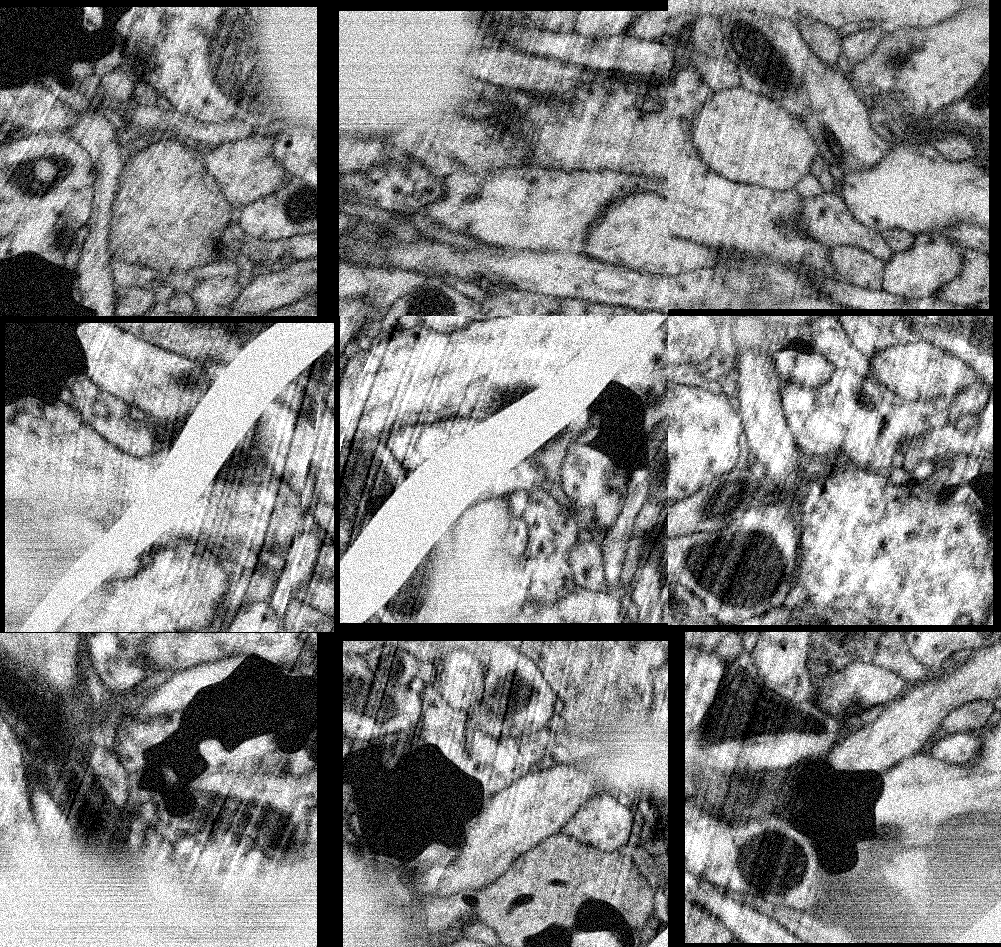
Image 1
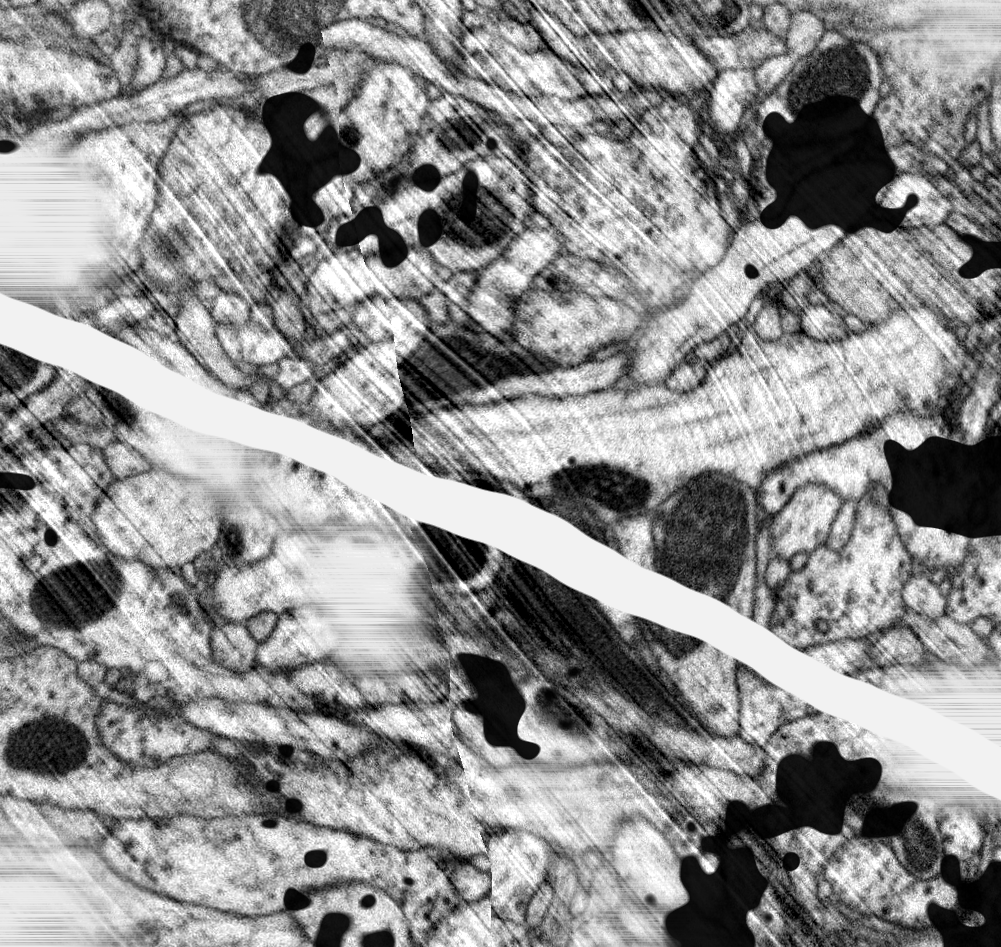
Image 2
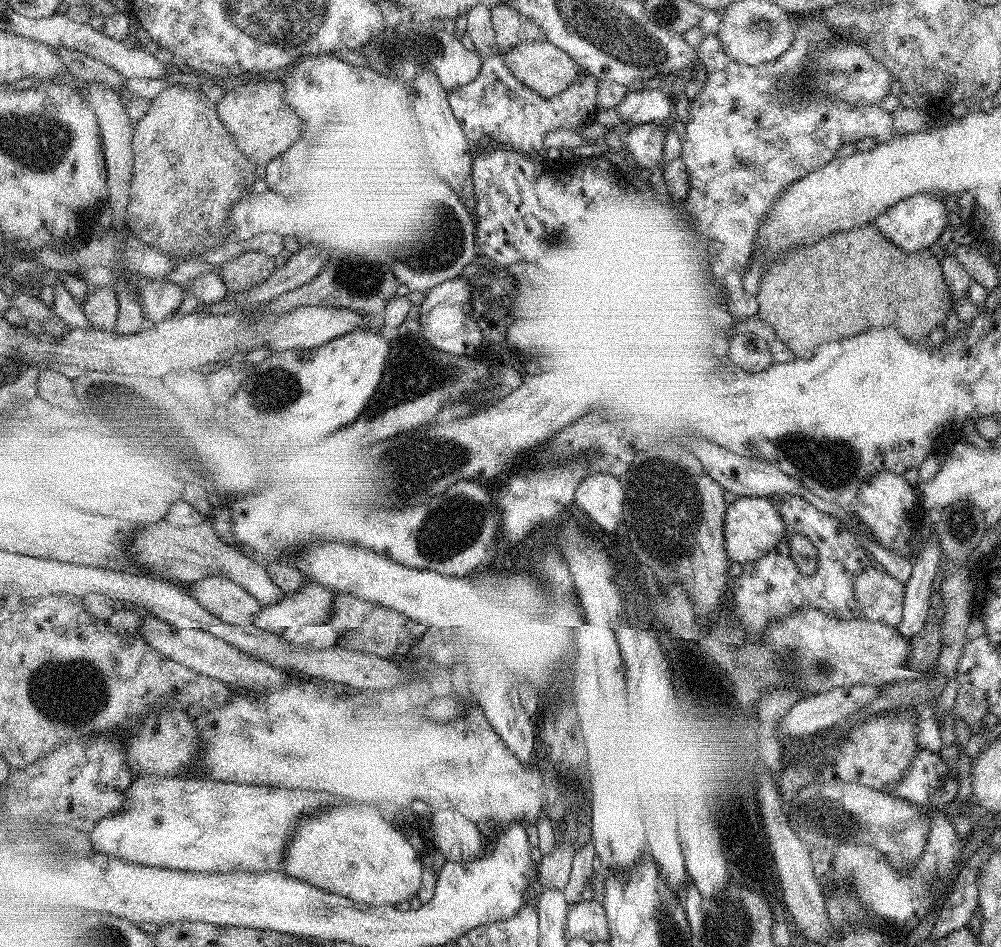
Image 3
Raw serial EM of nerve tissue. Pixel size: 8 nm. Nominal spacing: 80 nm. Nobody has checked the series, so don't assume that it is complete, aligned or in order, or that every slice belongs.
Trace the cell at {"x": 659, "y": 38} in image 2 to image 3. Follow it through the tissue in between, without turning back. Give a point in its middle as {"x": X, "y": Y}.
{"x": 548, "y": 70}

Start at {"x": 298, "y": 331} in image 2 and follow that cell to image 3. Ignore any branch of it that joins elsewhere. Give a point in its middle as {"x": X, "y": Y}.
{"x": 246, "y": 272}

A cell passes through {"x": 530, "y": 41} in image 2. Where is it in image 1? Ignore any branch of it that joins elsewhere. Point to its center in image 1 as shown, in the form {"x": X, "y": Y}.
{"x": 793, "y": 362}

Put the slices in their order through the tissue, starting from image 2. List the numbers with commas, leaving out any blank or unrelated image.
2, 1, 3

